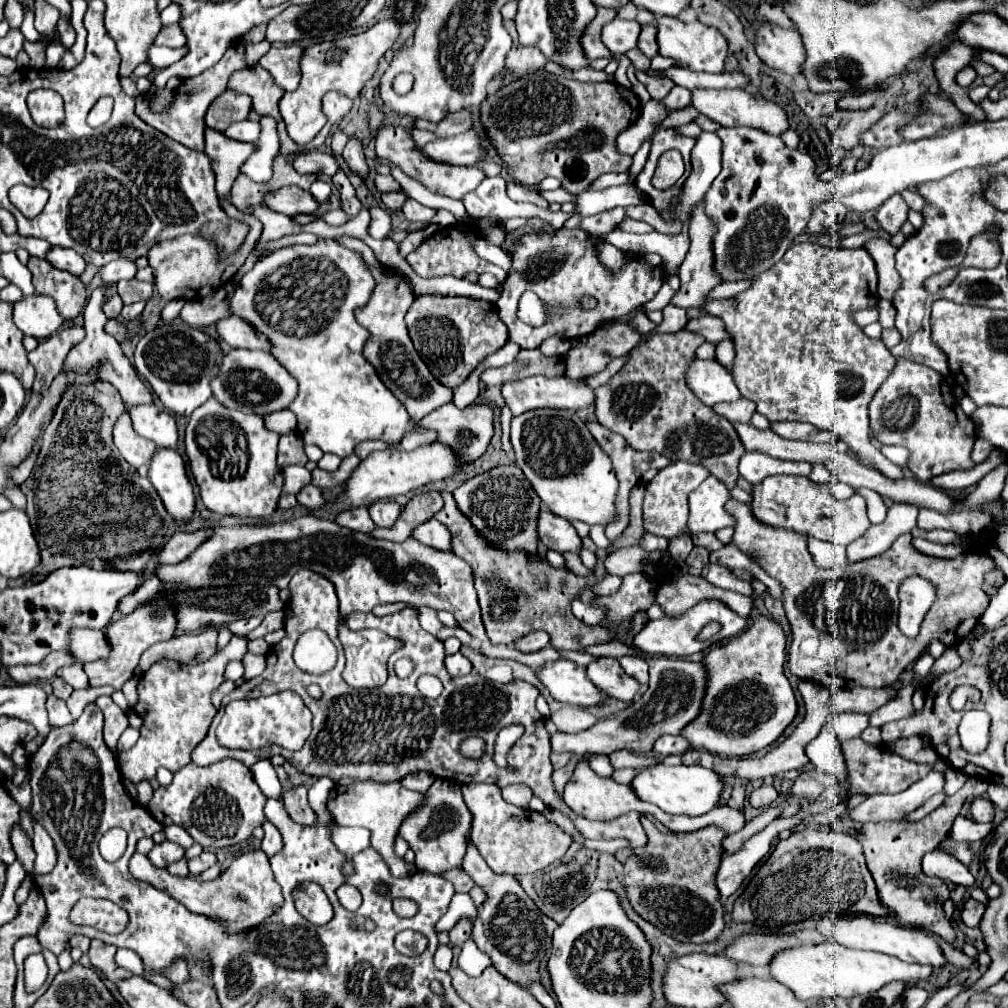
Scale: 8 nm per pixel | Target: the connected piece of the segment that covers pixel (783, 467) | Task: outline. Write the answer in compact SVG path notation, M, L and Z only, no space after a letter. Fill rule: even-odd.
M757 451L745 453L741 457L741 475L747 481L751 481L753 485L761 483L765 477L771 477L771 475L803 475L803 477L809 477L811 467L813 465L809 465L809 463L781 461L781 459L761 455Z

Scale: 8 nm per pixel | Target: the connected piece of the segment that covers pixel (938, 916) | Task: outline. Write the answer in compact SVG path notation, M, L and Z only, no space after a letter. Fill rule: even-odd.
M969 777L967 783L951 797L945 799L941 807L931 811L925 819L917 823L907 821L893 821L893 823L869 823L857 835L859 843L863 845L867 867L877 883L879 899L885 907L889 907L899 925L907 927L923 927L929 933L943 937L947 943L955 943L957 935L953 925L943 913L943 901L949 897L949 889L945 881L927 877L921 871L921 857L933 849L939 849L939 843L949 835L953 819L959 815L963 803L971 797L979 797L987 791L989 783L981 777Z

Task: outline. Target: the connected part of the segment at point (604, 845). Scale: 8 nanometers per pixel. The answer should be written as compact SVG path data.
M585 839L585 845L587 845L589 849L607 851L607 853L611 853L611 855L615 855L615 853L621 851L621 849L631 847L627 839L611 839L611 841L589 841L589 839Z

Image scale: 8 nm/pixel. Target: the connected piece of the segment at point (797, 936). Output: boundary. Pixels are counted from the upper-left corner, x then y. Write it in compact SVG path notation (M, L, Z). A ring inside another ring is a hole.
M803 929L797 933L779 933L779 935L765 935L765 933L745 933L737 935L727 947L725 957L731 961L743 961L749 965L767 965L775 953L795 947L795 945L811 945L827 941L813 929Z

